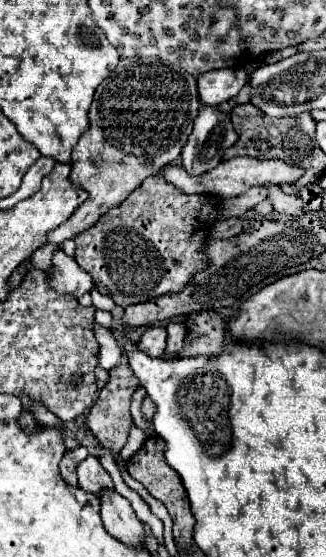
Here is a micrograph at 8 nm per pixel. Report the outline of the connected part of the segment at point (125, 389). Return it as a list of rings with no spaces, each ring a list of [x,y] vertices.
[[[122,358],[120,366],[110,370],[110,382],[102,388],[98,400],[94,402],[94,406],[88,412],[86,424],[88,424],[88,428],[94,432],[94,436],[100,440],[100,444],[106,450],[120,452],[122,446],[126,444],[126,438],[128,438],[128,432],[130,432],[130,424],[132,424],[130,398],[132,398],[132,392],[134,392],[136,386],[138,386],[138,380],[136,380],[136,376],[132,376],[132,372],[130,372],[130,368],[126,364],[126,358]]]

